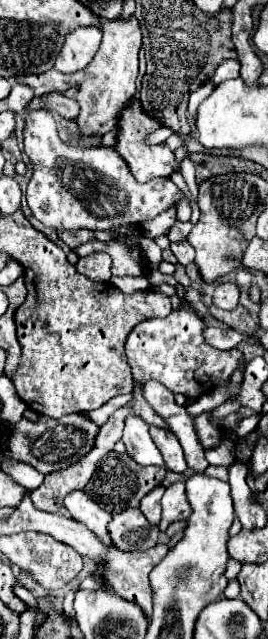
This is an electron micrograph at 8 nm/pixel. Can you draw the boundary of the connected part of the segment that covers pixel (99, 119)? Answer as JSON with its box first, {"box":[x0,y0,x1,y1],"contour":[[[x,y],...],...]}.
{"box":[17,17,141,135],"contour":[[[137,17],[129,19],[113,19],[113,23],[103,23],[103,43],[89,63],[81,73],[61,73],[61,71],[47,71],[43,75],[29,75],[29,77],[19,77],[17,81],[29,85],[35,89],[37,97],[45,95],[45,91],[67,91],[69,87],[77,85],[79,95],[75,97],[81,105],[81,117],[77,117],[77,125],[83,135],[103,135],[111,129],[115,129],[119,111],[133,99],[137,87],[137,71],[139,71],[139,47],[141,47],[141,29],[137,23]]]}

